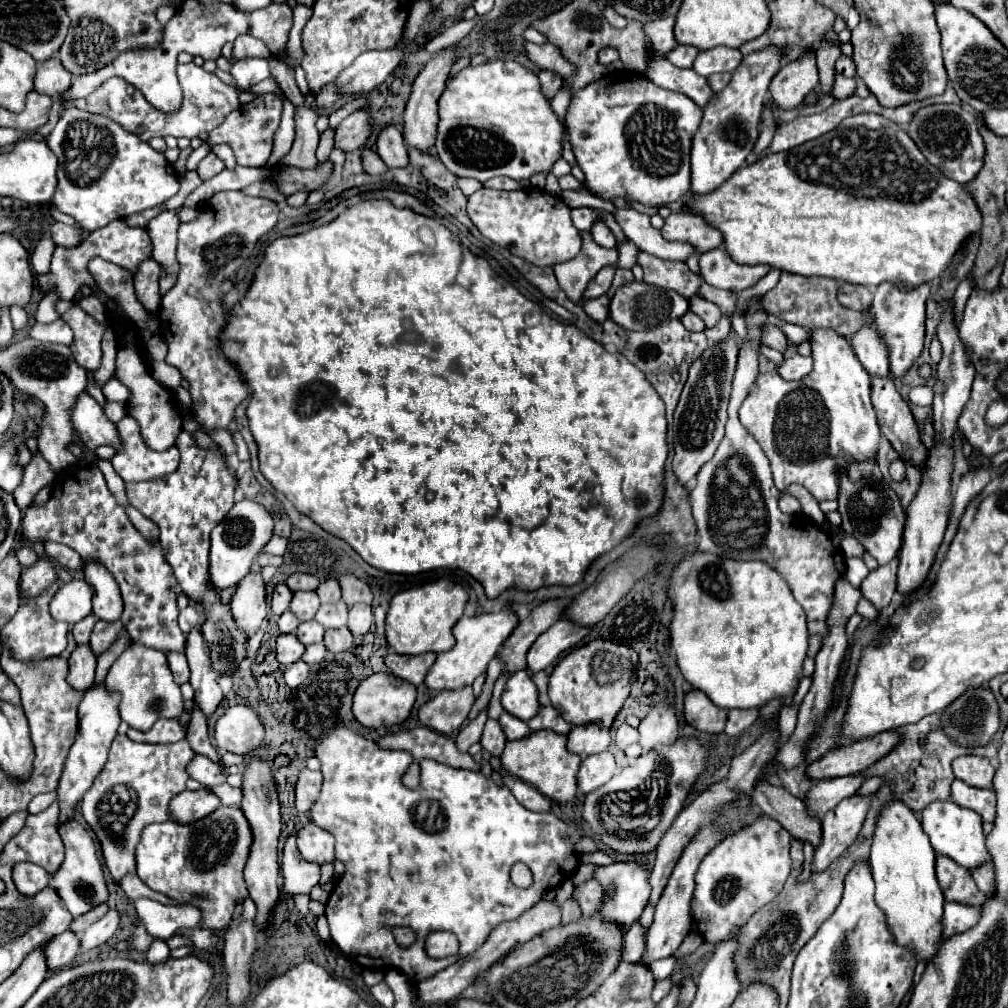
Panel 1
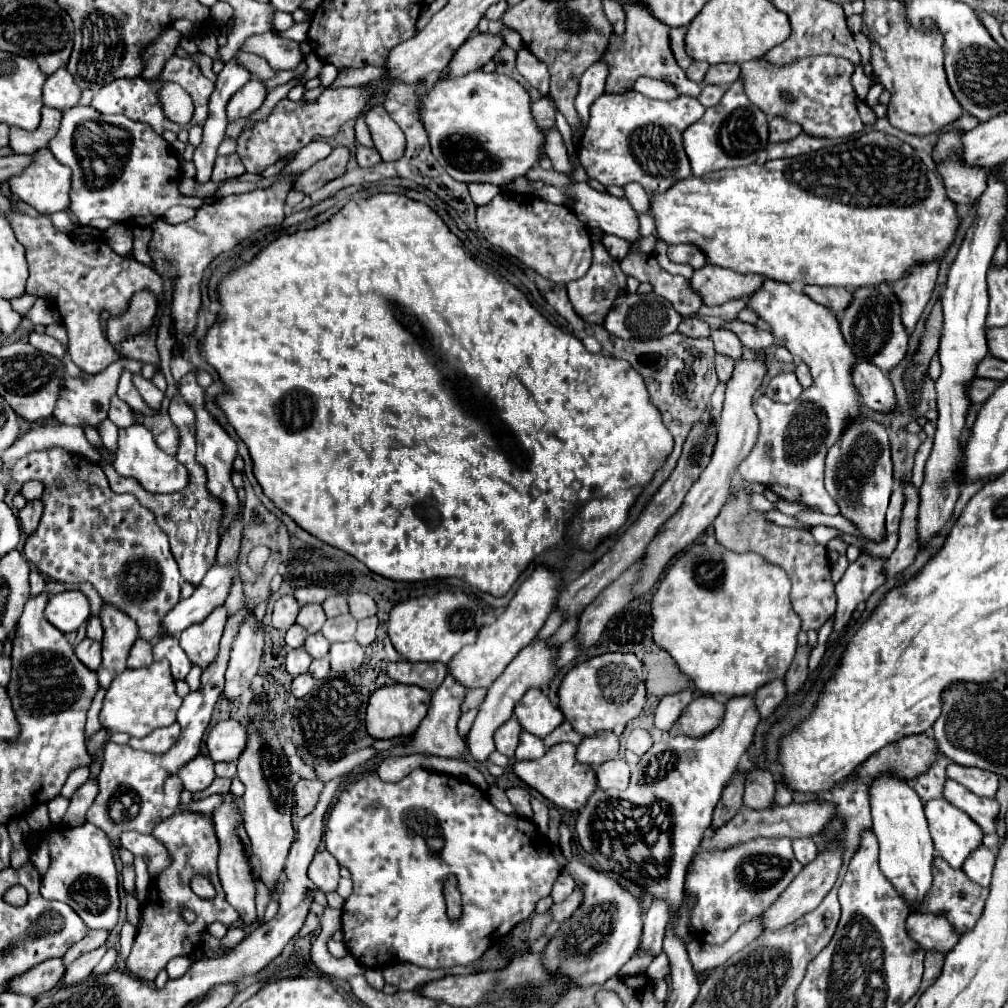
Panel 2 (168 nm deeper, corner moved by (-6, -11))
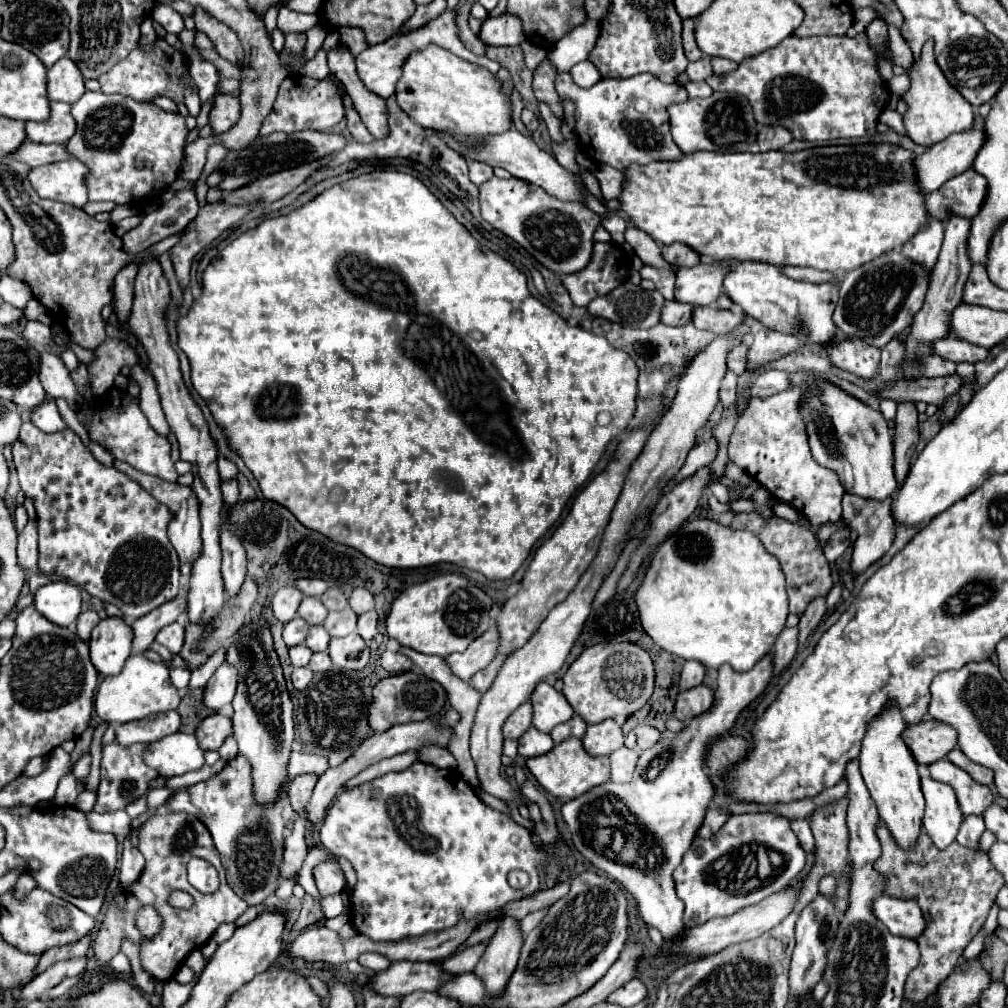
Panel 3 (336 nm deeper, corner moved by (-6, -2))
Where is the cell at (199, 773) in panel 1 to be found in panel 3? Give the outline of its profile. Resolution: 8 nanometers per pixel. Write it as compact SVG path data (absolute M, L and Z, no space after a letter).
M175 732L149 746L145 762L161 776L173 778L205 766L205 752L199 748L195 736Z

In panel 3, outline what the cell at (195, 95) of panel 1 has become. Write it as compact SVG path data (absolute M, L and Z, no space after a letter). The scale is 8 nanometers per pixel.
M157 46L151 54L135 48L123 62L113 66L107 74L99 78L101 92L105 94L125 94L131 96L137 102L153 102L155 96L167 96L177 104L185 102L185 90L191 88L193 92L199 92L197 84L189 76L187 62L183 56L167 54L161 46Z

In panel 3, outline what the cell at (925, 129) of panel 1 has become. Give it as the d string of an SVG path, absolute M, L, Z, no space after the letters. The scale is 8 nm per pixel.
M973 168L957 174L949 182L945 182L939 190L927 196L927 210L945 222L949 214L957 214L961 218L973 218L979 214L981 204L987 194L987 182Z

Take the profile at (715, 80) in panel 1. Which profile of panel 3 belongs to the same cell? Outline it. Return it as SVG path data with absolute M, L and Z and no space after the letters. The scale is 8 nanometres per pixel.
M689 82L689 84L685 84L685 88L687 88L691 98L705 98L705 96L713 94L711 86L705 84L705 82Z

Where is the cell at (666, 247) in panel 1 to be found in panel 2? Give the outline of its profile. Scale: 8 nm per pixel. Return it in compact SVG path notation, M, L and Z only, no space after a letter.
M571 183L567 187L555 187L555 185L543 185L541 191L537 191L537 195L541 195L541 199L555 203L555 205L563 205L563 201L573 199L573 213L577 215L577 219L581 219L581 223L589 225L591 229L603 229L605 233L611 235L619 235L631 243L635 243L639 239L639 221L637 221L637 213L631 209L631 205L625 199L613 197L609 193L601 193L595 191L591 185L587 183Z

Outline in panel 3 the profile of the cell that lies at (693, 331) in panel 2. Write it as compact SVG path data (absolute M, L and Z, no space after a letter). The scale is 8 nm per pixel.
M665 302L661 310L661 322L667 326L685 326L691 322L695 306L685 306L683 302Z

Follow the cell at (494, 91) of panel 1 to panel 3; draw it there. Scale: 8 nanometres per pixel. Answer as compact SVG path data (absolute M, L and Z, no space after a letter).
M427 46L421 52L413 52L407 62L403 64L403 76L397 84L399 88L399 100L397 104L401 106L401 110L419 126L423 126L425 130L433 130L433 132L445 132L451 134L457 140L477 140L489 134L503 134L507 130L513 128L511 122L511 98L501 90L503 82L489 72L487 68L461 60L459 56L451 54L449 50L441 48L441 46Z

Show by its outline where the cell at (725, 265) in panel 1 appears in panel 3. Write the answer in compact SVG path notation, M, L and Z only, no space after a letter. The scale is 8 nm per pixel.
M701 262L693 268L681 268L677 272L675 300L695 306L713 304L723 292L723 280L729 272L727 266L719 262Z

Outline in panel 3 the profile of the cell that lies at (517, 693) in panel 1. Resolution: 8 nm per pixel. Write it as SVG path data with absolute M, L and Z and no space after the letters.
M547 682L537 684L529 702L533 704L533 726L541 732L549 732L575 714L565 696Z

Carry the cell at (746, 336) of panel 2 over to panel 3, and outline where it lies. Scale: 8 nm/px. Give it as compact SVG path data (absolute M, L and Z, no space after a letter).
M699 306L693 312L693 324L699 330L711 330L715 334L727 334L731 330L735 330L737 326L741 326L741 322L745 320L745 314L733 314L729 310L723 308L711 308L711 306Z

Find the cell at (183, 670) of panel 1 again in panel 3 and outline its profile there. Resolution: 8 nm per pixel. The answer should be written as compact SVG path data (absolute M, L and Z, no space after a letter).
M173 622L173 624L165 626L157 634L155 642L159 642L161 646L165 646L173 656L179 654L181 652L181 646L185 644L185 626L183 626L183 622Z

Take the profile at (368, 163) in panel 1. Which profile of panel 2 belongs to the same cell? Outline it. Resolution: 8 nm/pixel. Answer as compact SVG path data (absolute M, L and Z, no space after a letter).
M355 141L355 157L357 157L359 167L373 167L373 165L381 163L381 155L377 155L377 149L363 147L357 141Z

